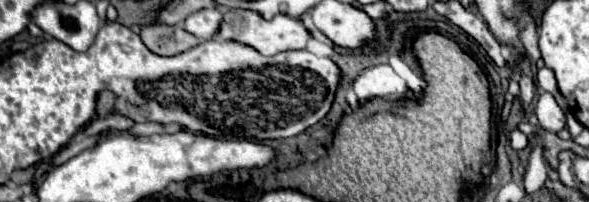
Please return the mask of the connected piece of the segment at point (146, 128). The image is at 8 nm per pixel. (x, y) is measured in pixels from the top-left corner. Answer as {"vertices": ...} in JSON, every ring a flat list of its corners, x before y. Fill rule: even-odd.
{"vertices":[[142,122,142,124,132,126,128,132,130,134,140,134,140,136,150,136,150,134,156,134,158,130,162,130,162,126,156,124,156,122]]}

